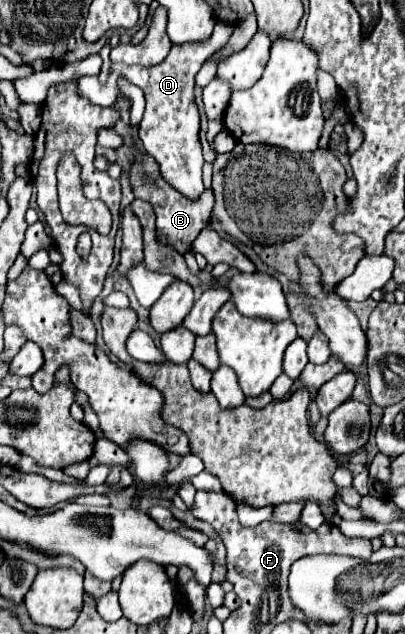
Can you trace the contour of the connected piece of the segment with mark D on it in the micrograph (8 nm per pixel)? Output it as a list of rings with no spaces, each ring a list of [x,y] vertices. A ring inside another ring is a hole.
[[[217,21],[213,34],[203,42],[185,42],[185,44],[173,44],[167,58],[157,66],[111,66],[111,76],[107,84],[101,84],[95,76],[82,76],[78,80],[78,91],[81,96],[91,100],[93,104],[109,106],[111,102],[111,84],[123,74],[129,78],[135,86],[139,86],[145,92],[145,114],[139,126],[139,140],[143,148],[159,162],[163,178],[181,190],[187,198],[197,198],[201,194],[203,182],[201,182],[201,166],[203,166],[203,154],[201,154],[201,142],[199,142],[199,110],[193,102],[193,86],[195,86],[195,74],[199,72],[201,64],[221,50],[227,44],[233,33],[233,24]]]

